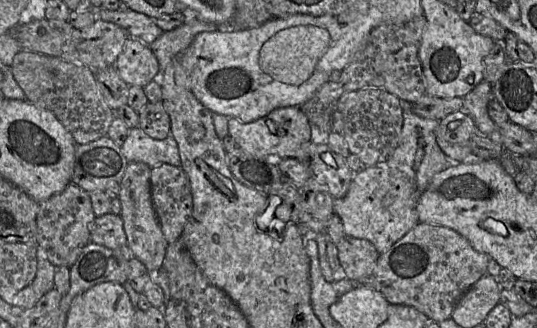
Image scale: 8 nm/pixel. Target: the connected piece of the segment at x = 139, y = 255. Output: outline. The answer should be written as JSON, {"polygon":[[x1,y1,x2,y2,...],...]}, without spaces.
{"polygon":[[129,162,120,183,120,216,123,220,129,253,144,264,150,273,163,266,168,242,166,241,154,210,151,196,151,169,142,162]]}

